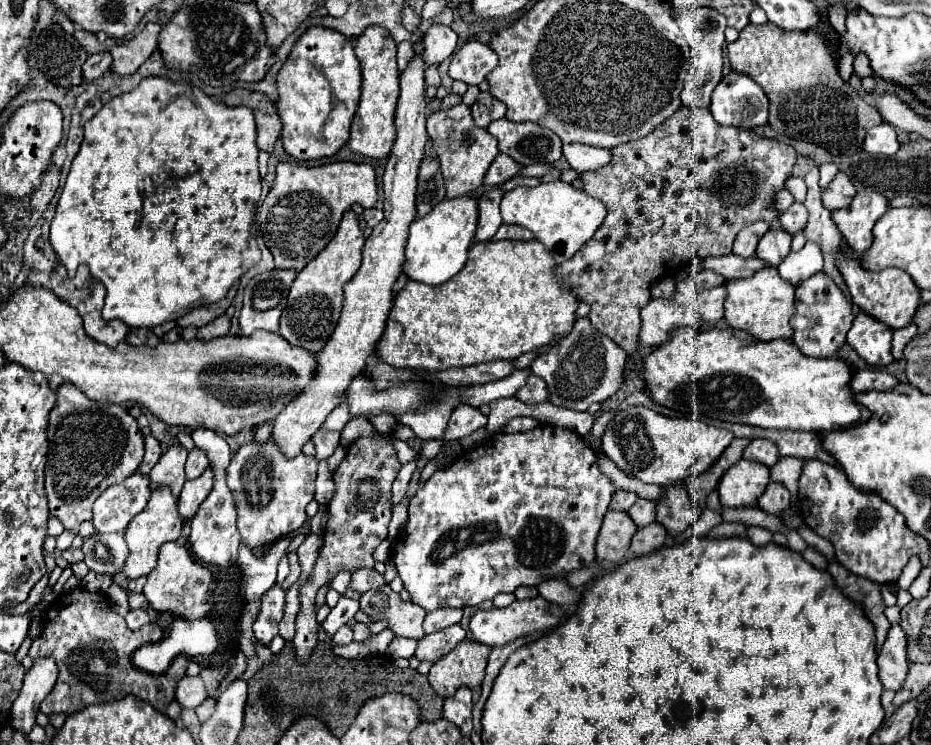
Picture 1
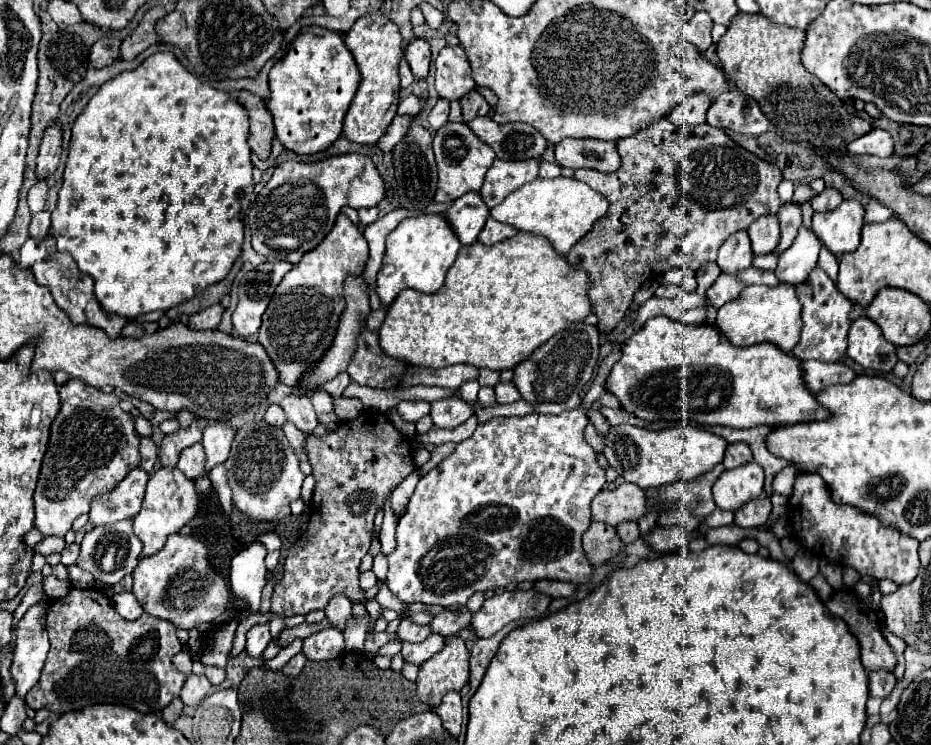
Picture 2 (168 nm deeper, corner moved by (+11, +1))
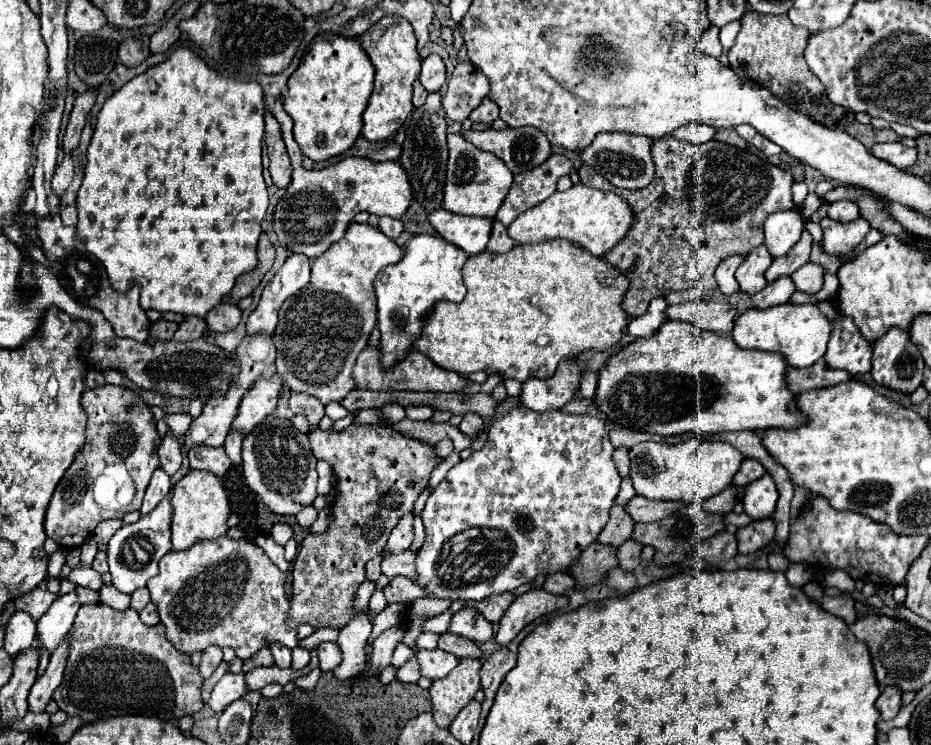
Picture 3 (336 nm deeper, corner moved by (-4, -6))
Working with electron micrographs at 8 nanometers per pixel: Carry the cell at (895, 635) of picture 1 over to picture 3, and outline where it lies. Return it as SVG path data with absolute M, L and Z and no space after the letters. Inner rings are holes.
M887 686L887 688L881 690L881 696L877 700L877 708L879 708L883 720L891 720L899 712L901 694L903 692L899 692L899 688L893 688L893 686Z

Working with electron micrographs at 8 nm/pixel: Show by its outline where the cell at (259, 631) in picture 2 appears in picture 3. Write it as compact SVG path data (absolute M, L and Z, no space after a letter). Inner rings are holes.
M271 644L271 654L273 654L273 660L275 660L275 666L279 668L289 668L291 666L291 650L283 644Z

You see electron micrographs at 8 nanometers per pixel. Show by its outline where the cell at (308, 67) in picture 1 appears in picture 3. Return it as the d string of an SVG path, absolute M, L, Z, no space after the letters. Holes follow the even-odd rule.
M333 32L313 38L299 68L289 76L289 92L283 98L285 112L293 118L293 134L303 156L319 162L349 150L361 134L361 114L373 92L375 68L359 40L347 40Z

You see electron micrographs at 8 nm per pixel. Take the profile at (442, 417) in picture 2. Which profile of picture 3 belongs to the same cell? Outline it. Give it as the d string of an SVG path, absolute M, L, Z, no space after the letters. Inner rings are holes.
M467 412L467 414L463 414L459 430L465 432L467 436L473 436L473 434L479 432L481 426L483 426L483 418L479 414L475 414L475 412Z

